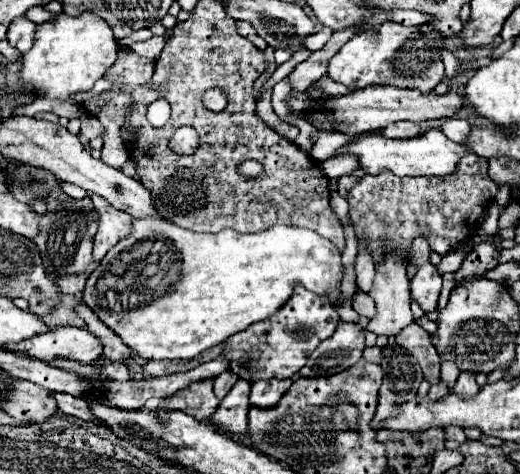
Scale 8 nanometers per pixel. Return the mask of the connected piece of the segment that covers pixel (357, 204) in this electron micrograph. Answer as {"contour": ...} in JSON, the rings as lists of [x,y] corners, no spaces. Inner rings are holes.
{"contour":[[[470,153],[470,157],[458,161],[458,169],[450,173],[450,177],[396,177],[390,171],[374,177],[354,171],[338,179],[338,193],[350,203],[350,225],[358,241],[368,241],[372,259],[378,261],[378,241],[386,241],[390,249],[398,249],[408,263],[410,241],[414,241],[414,237],[426,237],[430,249],[442,257],[472,237],[480,229],[480,217],[488,203],[494,201],[498,187],[488,177],[486,159]]]}

